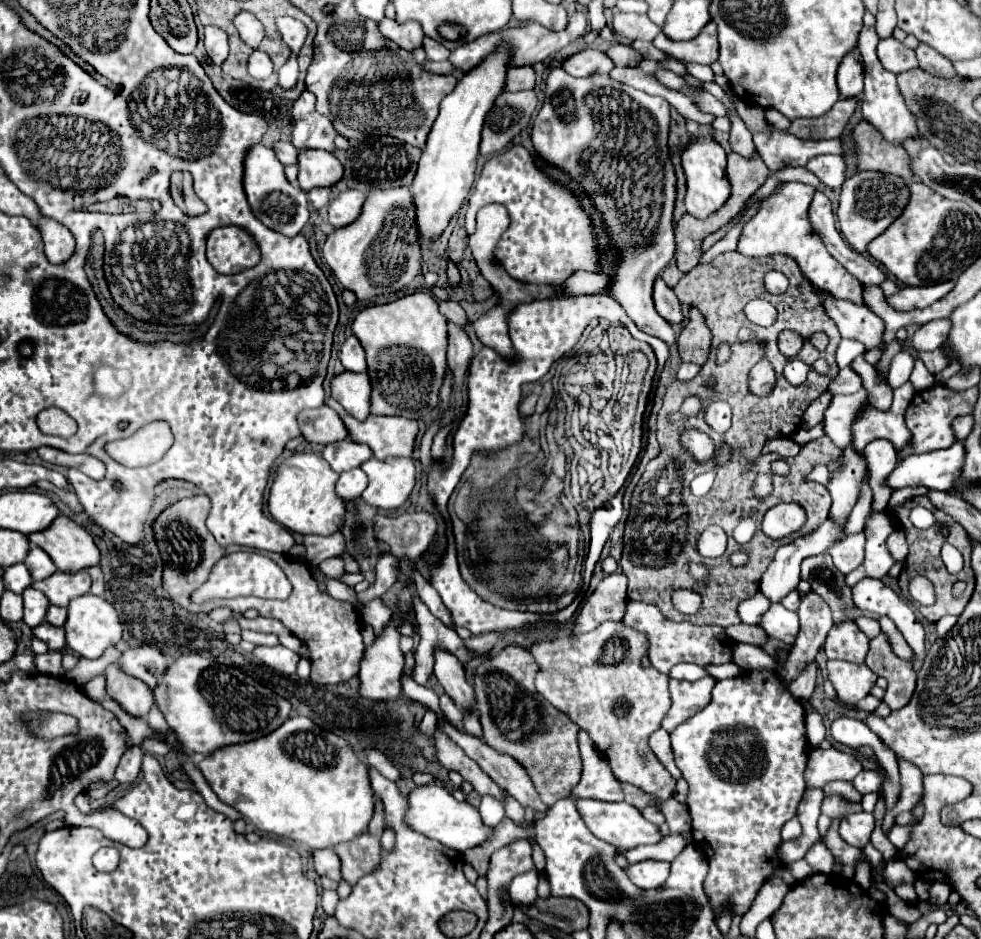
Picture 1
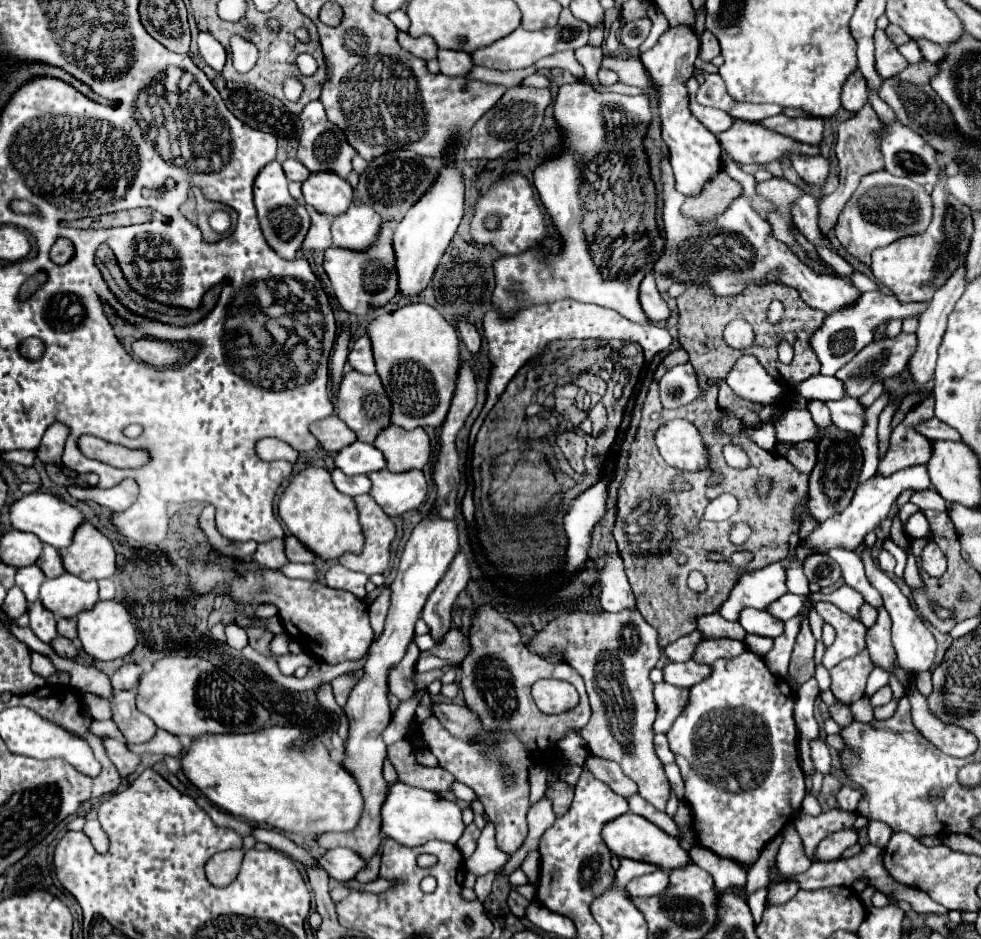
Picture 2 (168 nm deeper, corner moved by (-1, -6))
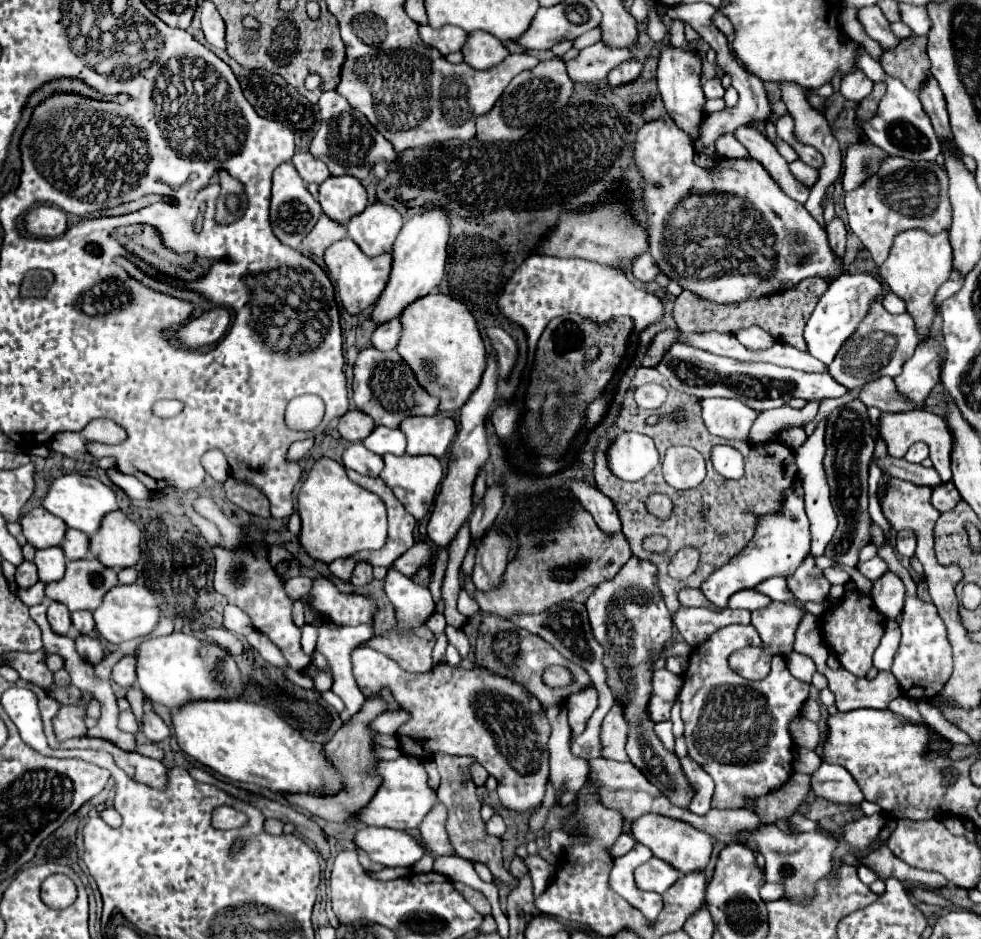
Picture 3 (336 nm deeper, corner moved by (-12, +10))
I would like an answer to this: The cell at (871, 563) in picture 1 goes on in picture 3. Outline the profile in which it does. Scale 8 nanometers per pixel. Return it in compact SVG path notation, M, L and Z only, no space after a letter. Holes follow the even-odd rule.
M902 530L902 532L898 532L896 552L898 552L900 556L910 558L910 556L914 554L914 550L916 550L916 538L914 538L914 534L912 534L910 530Z

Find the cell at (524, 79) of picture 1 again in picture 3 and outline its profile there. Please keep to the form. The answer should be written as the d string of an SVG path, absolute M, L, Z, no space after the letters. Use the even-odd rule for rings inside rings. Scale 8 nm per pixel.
M596 42L580 50L580 56L576 60L568 60L566 68L568 68L568 76L574 82L596 82L596 80L604 80L614 66L618 66L628 58L632 58L630 48L614 48Z

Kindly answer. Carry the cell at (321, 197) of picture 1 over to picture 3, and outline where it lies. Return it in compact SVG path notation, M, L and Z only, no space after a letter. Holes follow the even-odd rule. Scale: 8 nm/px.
M322 214L318 224L312 228L312 232L302 240L300 250L302 254L308 254L308 256L322 256L330 244L342 238L346 238L346 228L336 220L326 218L326 214Z

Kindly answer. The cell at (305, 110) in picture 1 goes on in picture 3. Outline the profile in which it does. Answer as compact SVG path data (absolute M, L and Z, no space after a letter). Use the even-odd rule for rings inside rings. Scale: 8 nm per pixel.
M336 90L322 92L318 106L320 106L320 130L316 132L310 144L310 154L318 156L328 166L332 176L350 174L356 176L358 180L364 180L372 172L374 162L382 158L392 162L396 158L396 150L392 148L392 144L384 136L378 136L378 132L366 120L366 116L354 110L348 104L348 100L340 96Z

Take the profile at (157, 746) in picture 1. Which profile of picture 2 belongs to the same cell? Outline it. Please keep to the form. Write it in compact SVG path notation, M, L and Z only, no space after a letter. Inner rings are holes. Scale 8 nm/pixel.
M111 719L105 721L93 720L90 729L97 736L109 736L125 743L122 733Z

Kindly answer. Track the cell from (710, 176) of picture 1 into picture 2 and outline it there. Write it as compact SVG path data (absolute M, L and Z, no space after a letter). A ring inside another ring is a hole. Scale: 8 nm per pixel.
M669 28L651 50L639 56L653 84L653 90L657 92L661 134L671 152L669 160L675 172L677 188L685 196L699 192L699 188L711 176L715 176L715 172L721 170L719 140L715 140L715 136L689 110L689 92L685 84L693 76L695 70L693 64L697 54L699 54L699 38L695 36L695 32L687 32L687 28Z

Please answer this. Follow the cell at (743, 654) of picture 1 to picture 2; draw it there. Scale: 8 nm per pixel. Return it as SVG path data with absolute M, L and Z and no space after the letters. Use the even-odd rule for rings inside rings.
M703 638L691 660L701 664L711 664L711 660L717 660L719 656L737 656L739 652L745 652L743 642L731 640L731 638Z

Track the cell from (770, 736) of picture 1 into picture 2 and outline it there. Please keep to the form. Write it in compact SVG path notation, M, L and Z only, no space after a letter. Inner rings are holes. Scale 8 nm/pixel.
M747 650L735 658L719 658L711 664L711 674L691 686L687 706L667 732L669 748L685 782L685 798L693 810L697 842L723 858L755 862L765 844L801 812L805 776L797 760L793 702L795 692L787 680L771 674L761 656Z

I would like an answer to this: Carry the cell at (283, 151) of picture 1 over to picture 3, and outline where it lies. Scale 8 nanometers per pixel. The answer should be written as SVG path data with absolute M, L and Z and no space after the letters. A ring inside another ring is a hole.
M296 152L296 156L292 158L292 164L296 166L298 174L302 176L302 180L306 184L310 184L310 182L322 184L330 176L326 164L322 164L322 160L314 158L310 152Z

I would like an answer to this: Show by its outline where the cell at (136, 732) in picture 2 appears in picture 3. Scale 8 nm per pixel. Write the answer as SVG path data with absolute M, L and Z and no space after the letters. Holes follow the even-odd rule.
M144 704L144 718L142 718L142 732L150 742L162 742L170 736L170 730L166 726L166 722L154 712L152 704Z

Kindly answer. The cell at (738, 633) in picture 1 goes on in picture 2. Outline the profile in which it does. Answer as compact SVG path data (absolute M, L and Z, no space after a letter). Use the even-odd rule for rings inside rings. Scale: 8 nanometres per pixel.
M717 612L715 614L705 614L697 618L697 630L707 638L719 638L719 636L731 636L733 640L743 640L747 632L743 632L739 622L729 622L723 620Z

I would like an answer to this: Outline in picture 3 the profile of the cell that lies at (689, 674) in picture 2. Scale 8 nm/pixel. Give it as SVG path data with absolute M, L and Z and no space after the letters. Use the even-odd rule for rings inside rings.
M672 656L670 660L666 660L666 668L674 674L684 674L688 670L690 664L690 656Z

